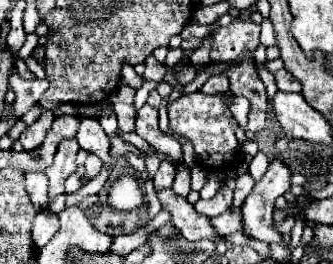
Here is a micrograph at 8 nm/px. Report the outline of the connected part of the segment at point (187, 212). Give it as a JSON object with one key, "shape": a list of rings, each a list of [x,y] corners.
{"shape":[[[171,188],[157,190],[157,198],[159,198],[163,210],[167,210],[171,214],[171,220],[179,228],[183,238],[187,238],[187,240],[213,240],[213,242],[219,240],[215,230],[209,226],[207,218],[199,216],[193,210],[193,206],[187,202],[187,198],[175,194]]]}

